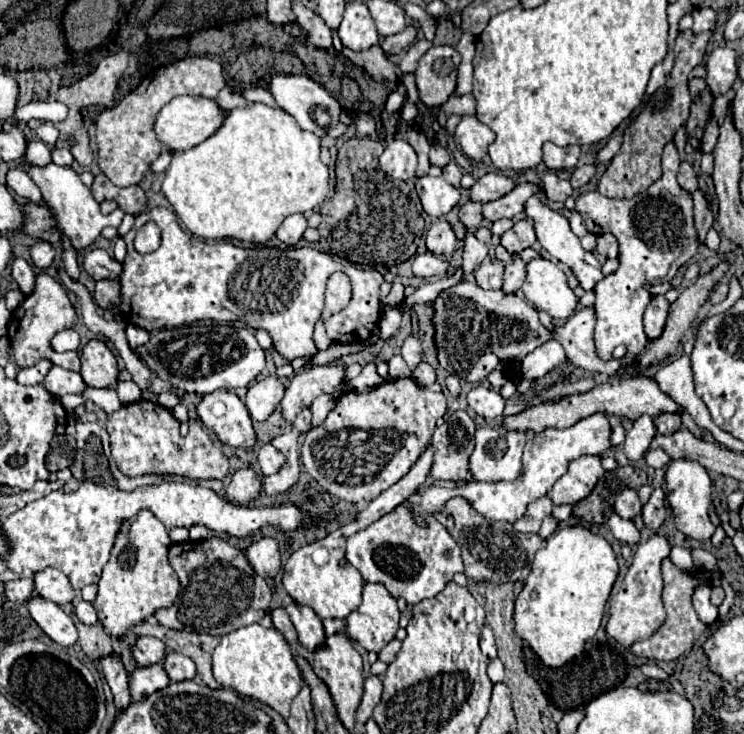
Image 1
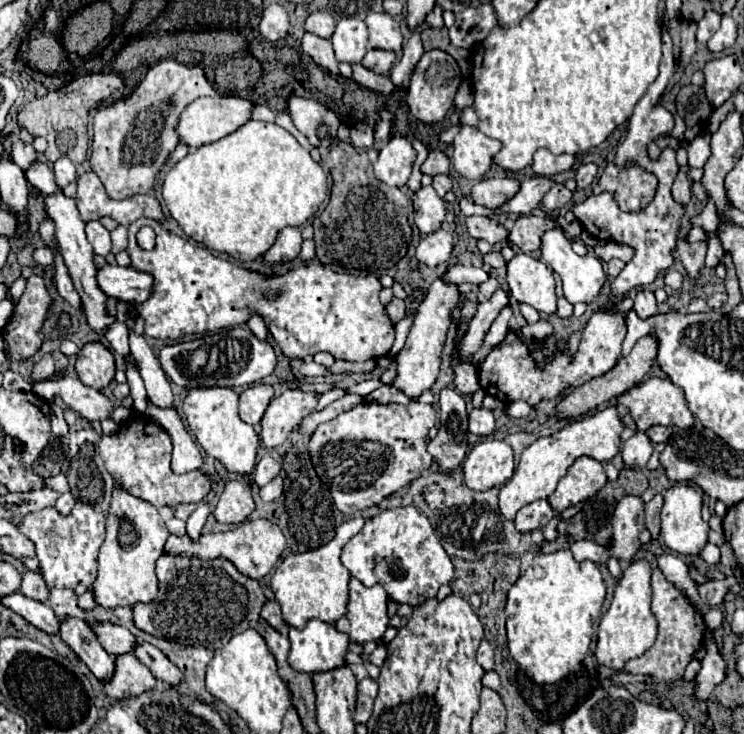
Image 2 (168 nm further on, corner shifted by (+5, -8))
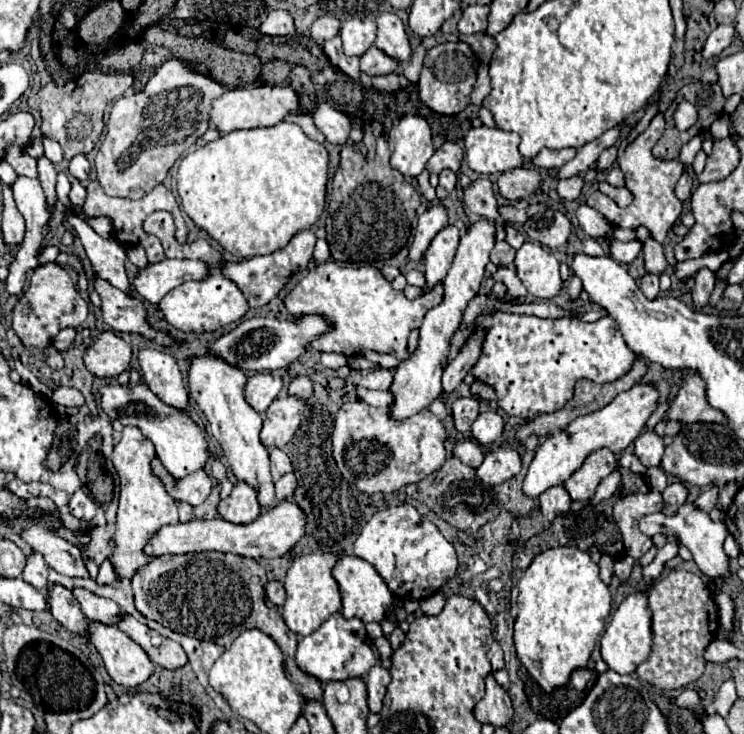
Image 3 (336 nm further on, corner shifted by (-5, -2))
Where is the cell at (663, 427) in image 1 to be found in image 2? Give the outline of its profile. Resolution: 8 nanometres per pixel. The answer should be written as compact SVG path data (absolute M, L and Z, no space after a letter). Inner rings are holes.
M652 426L652 428L646 430L646 434L650 436L650 440L652 440L654 444L658 444L658 442L666 442L666 440L670 438L672 428L668 428L668 426Z

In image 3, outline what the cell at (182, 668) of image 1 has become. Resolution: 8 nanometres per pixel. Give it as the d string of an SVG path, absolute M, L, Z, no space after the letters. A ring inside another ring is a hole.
M122 612L120 622L116 622L116 626L122 632L126 632L134 642L138 642L144 648L144 652L148 654L148 658L154 664L160 664L162 668L178 668L178 666L184 666L188 662L188 658L178 642L158 634L156 630L138 622L130 614Z

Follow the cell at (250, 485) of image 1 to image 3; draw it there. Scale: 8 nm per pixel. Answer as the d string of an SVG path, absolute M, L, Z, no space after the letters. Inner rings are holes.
M238 482L232 494L218 504L218 514L232 524L250 524L260 516L256 490L246 482Z

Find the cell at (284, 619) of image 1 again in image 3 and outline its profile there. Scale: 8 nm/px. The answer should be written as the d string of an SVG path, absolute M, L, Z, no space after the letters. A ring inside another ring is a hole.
M270 580L270 582L266 584L266 594L268 594L268 598L270 598L276 606L282 606L284 600L286 600L284 586L282 586L282 582L276 582L276 580Z

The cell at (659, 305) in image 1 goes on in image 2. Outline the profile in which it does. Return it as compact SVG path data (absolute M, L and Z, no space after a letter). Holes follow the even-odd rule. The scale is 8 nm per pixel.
M640 290L638 296L636 296L636 300L634 300L634 310L636 310L636 314L638 314L642 320L658 314L654 292L650 292L650 290Z

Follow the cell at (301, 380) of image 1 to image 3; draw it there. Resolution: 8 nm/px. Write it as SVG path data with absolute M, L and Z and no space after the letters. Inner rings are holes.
M294 396L276 398L266 410L260 442L266 448L272 448L272 446L284 448L292 440L296 428L300 426L304 408L306 404Z

